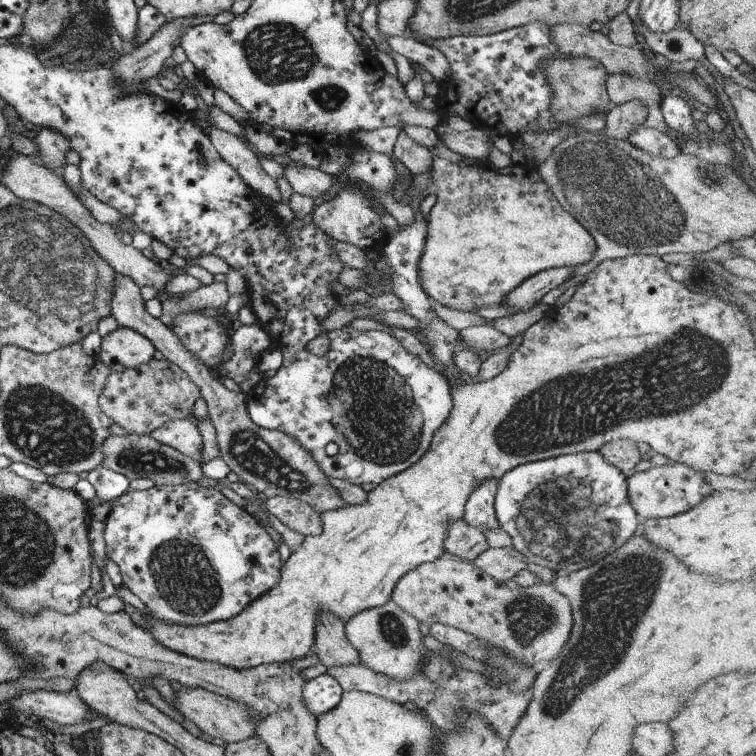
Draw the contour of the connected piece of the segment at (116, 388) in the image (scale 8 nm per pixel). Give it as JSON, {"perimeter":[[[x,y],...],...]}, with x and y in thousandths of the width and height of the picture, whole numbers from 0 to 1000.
{"perimeter":[[[201,474],[198,479],[163,491],[148,491],[130,534],[138,548],[171,574],[198,575],[224,556],[246,554],[254,546],[266,519],[249,495],[224,476]]]}

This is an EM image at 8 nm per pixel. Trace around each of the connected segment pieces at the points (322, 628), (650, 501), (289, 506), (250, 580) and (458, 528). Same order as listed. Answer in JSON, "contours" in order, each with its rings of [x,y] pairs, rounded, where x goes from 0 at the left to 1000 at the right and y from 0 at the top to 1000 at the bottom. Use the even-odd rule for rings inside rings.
{"contours":[[[[421,810],[415,836],[414,860],[429,881],[471,881],[478,877],[474,860],[459,845],[455,824],[439,810]]],[[[884,611],[878,616],[866,615],[851,624],[836,624],[829,631],[831,659],[836,672],[840,672],[849,685],[860,688],[894,683],[918,672],[929,664],[929,659],[942,653],[942,643],[931,635],[931,630],[933,626],[921,624],[919,619],[907,614]]],[[[364,656],[348,661],[357,680],[399,709],[421,709],[426,704],[425,680],[410,667],[389,657]]],[[[261,638],[205,640],[189,649],[169,648],[149,665],[138,697],[140,733],[159,751],[160,772],[214,823],[262,828],[299,820],[369,771],[373,743],[362,714],[335,683],[286,646],[267,644]]],[[[614,687],[601,690],[599,696],[594,700],[593,717],[587,721],[591,734],[598,737],[606,737],[618,742],[626,742],[636,733],[640,733],[646,728],[647,720],[643,714],[643,709],[636,701],[627,698],[619,693]]]]}

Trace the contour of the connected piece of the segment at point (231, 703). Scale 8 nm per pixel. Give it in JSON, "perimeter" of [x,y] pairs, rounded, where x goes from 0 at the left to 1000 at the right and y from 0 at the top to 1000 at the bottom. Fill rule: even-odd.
{"perimeter":[[[246,910],[230,921],[230,934],[238,939],[246,952],[254,952],[270,975],[291,976],[300,984],[323,981],[339,975],[339,960],[347,952],[325,931],[317,931],[302,922],[284,919],[267,910]]]}

